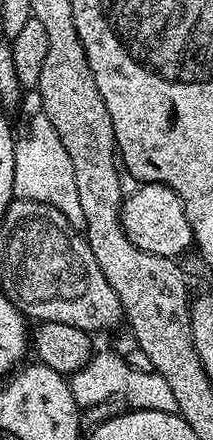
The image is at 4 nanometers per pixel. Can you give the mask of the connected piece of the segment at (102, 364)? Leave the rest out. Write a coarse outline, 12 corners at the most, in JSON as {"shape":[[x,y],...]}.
{"shape":[[101,350],[68,375],[78,407],[177,413],[171,384]]}

